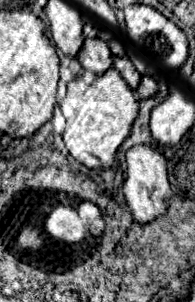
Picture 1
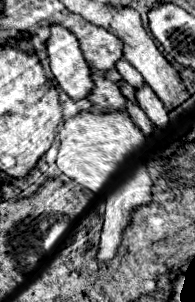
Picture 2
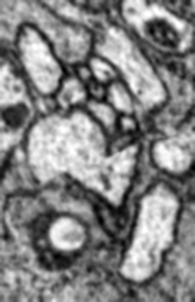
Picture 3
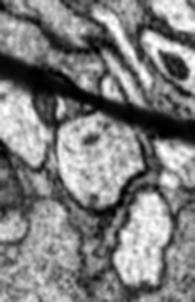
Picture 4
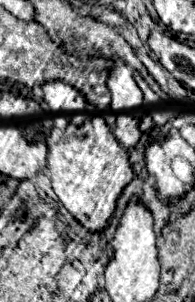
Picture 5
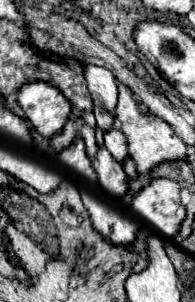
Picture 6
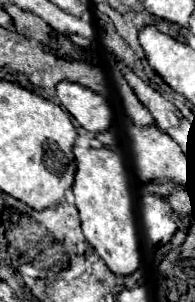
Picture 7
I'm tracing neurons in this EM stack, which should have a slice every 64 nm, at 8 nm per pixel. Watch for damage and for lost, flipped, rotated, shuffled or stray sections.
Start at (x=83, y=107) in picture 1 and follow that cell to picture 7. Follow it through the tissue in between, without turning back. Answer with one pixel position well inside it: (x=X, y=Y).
(x=118, y=208)

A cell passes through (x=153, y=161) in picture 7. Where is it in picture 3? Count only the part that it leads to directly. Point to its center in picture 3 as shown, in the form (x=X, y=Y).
(x=139, y=73)

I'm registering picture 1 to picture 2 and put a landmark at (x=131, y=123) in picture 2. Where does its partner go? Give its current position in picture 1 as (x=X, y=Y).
(x=118, y=89)

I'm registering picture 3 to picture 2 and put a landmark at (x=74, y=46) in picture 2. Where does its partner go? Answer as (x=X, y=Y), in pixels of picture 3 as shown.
(x=44, y=34)

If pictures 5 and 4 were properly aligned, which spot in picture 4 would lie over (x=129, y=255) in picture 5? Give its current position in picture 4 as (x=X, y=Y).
(x=139, y=249)

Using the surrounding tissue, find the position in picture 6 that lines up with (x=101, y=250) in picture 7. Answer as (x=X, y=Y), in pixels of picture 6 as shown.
(x=103, y=238)

